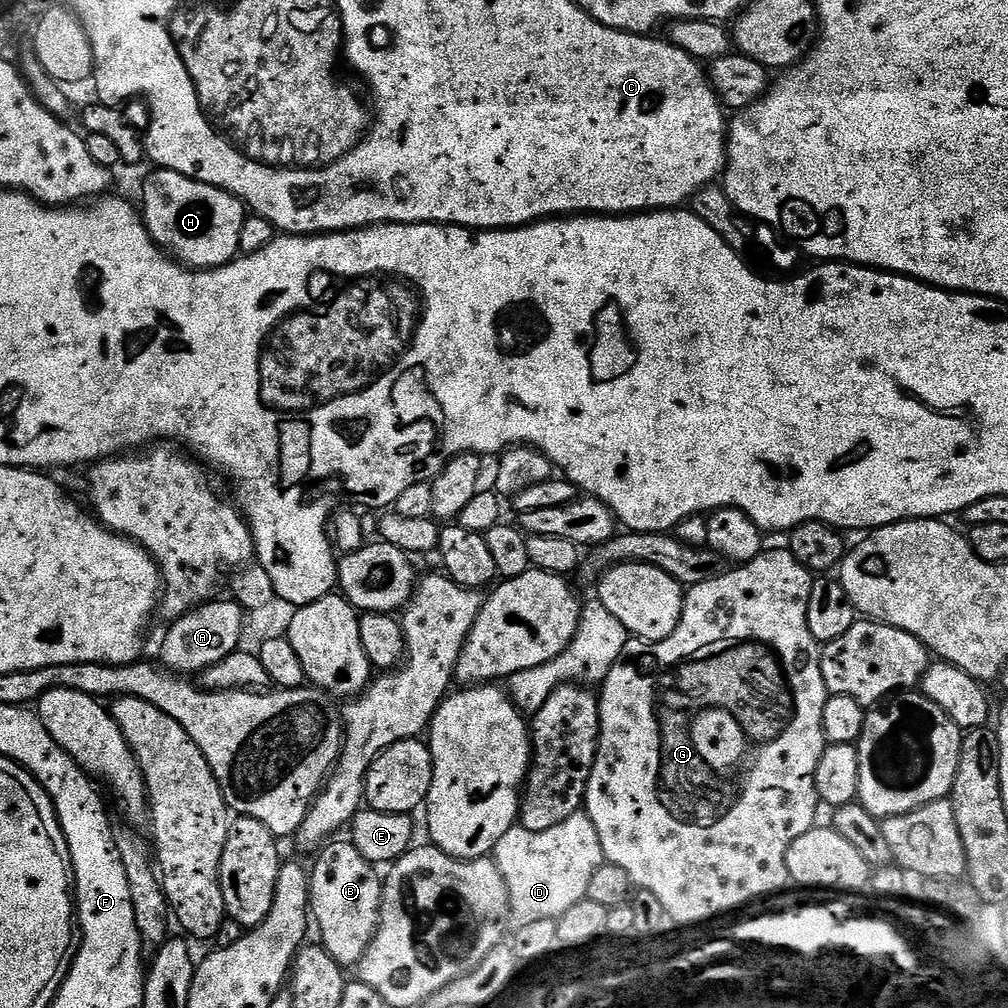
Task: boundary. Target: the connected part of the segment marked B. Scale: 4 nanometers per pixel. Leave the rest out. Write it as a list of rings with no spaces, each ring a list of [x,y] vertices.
[[[336,838],[324,845],[315,857],[316,865],[311,865],[308,882],[308,898],[310,901],[310,916],[314,928],[320,931],[319,943],[341,966],[359,965],[360,959],[366,954],[370,942],[374,938],[376,928],[380,925],[380,893],[382,891],[381,873],[358,854],[358,850],[347,839]]]

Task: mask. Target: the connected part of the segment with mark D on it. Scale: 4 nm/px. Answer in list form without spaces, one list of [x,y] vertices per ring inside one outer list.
[[[584,810],[566,818],[566,822],[558,822],[558,826],[550,826],[550,830],[535,832],[519,826],[506,830],[498,838],[494,859],[506,882],[510,920],[516,928],[530,926],[530,922],[559,920],[570,906],[586,899],[594,870],[605,863],[598,830]]]

